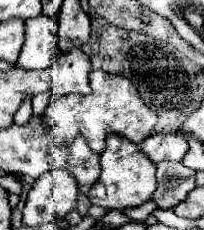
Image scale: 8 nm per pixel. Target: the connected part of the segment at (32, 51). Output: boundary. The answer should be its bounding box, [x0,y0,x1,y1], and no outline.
[18,17,58,69]

